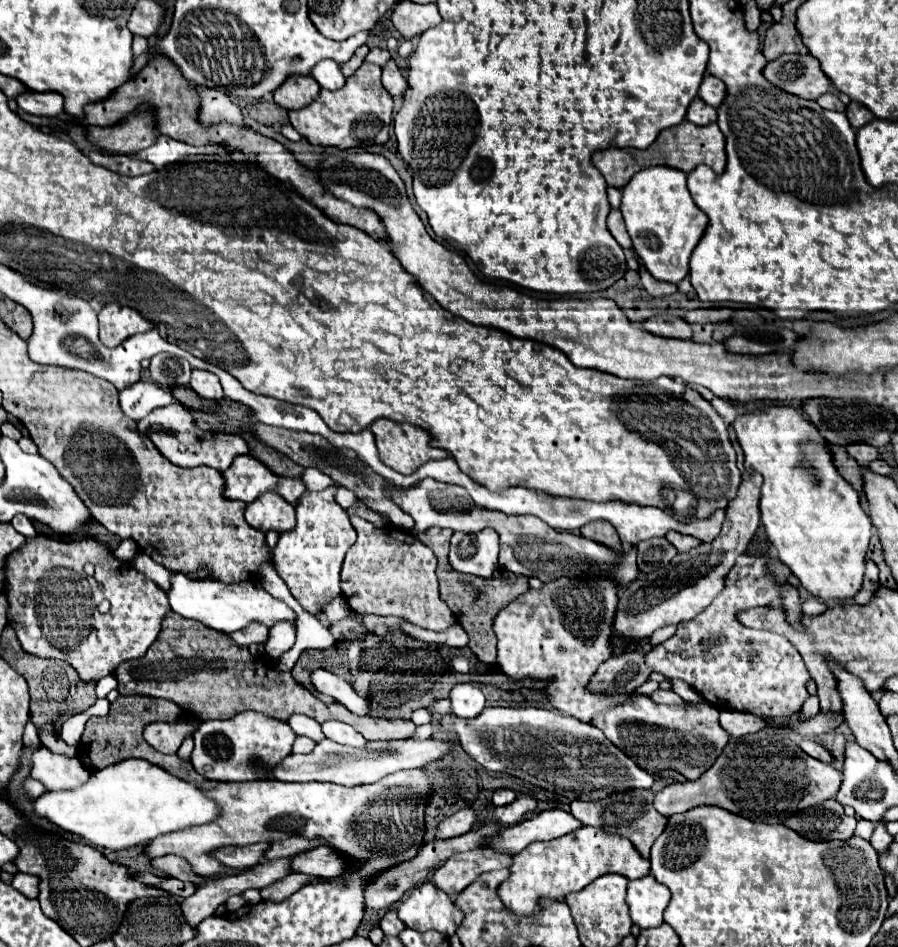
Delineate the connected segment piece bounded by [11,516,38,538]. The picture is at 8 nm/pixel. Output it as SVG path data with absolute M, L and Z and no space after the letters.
M15 516L11 524L13 524L13 528L15 528L15 530L19 530L19 532L21 532L25 538L38 534L35 532L35 528L33 528L33 524L31 524L31 520L29 520L27 516Z

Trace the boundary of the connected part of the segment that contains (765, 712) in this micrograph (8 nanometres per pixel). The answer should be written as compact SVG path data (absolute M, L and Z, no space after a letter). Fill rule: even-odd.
M743 554L727 576L727 586L693 620L681 622L677 632L645 654L647 664L669 676L681 678L695 688L703 700L717 710L751 712L755 716L785 716L799 712L807 700L807 682L811 680L801 654L785 636L775 632L751 630L737 622L737 612L751 606L767 606L779 596L777 584L791 576L789 568L777 558Z

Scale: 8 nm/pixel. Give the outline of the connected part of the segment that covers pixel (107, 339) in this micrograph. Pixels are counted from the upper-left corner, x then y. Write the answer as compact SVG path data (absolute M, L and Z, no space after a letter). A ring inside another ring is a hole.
M113 302L113 304L105 304L99 310L99 338L109 348L115 348L129 336L147 332L151 328L153 324L129 306L121 306Z

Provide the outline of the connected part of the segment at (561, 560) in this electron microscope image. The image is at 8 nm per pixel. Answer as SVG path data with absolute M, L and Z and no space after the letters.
M391 490L399 506L413 516L415 530L427 530L431 526L461 530L461 532L479 532L483 528L495 528L501 540L501 554L499 564L501 568L521 574L521 576L537 576L541 582L549 582L557 576L573 576L583 574L600 574L615 578L619 584L627 586L639 576L637 562L635 562L635 548L631 548L627 554L617 556L607 546L591 542L579 534L571 532L557 532L545 522L541 522L535 516L507 516L503 512L495 510L469 510L465 512L453 512L447 508L447 502L437 502L433 498L415 498L415 490Z

